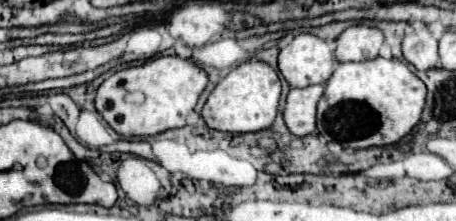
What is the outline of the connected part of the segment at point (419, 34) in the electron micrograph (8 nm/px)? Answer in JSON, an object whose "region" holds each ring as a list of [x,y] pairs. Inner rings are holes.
{"region":[[[427,25],[413,27],[403,39],[403,57],[417,69],[435,69],[439,65],[437,39]]]}

